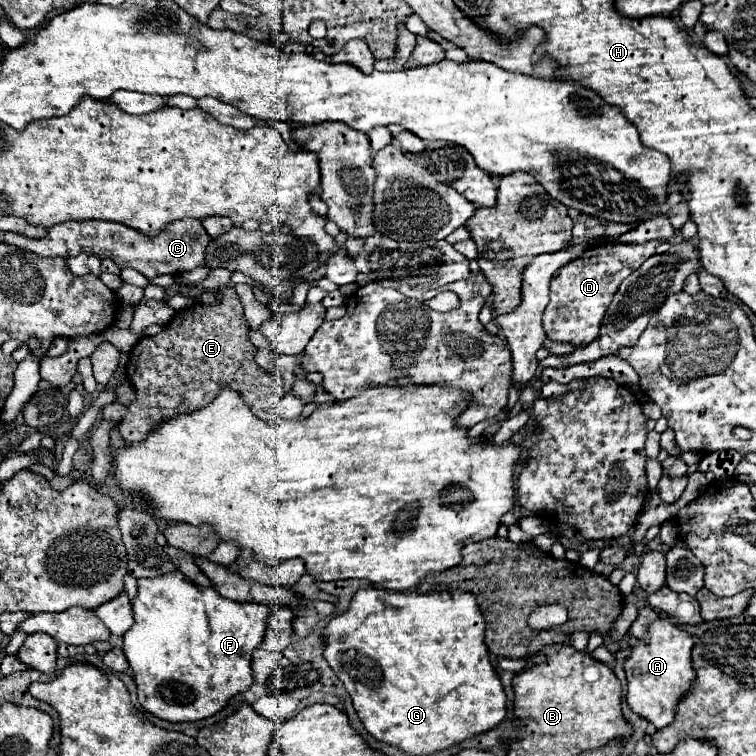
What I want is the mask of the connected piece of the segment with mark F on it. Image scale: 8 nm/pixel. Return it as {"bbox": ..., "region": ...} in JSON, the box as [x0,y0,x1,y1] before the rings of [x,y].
{"bbox":[122,570,270,722],"region":[[[176,570],[176,572],[168,572],[164,576],[156,576],[156,578],[138,578],[138,594],[132,600],[132,608],[134,608],[134,626],[124,634],[124,646],[122,648],[124,648],[126,660],[130,662],[130,668],[134,670],[134,680],[138,686],[138,702],[142,704],[142,708],[146,708],[154,716],[168,720],[168,722],[196,722],[196,720],[202,720],[202,718],[208,718],[208,716],[220,712],[234,694],[250,688],[250,684],[252,684],[252,668],[250,668],[252,650],[256,646],[260,646],[264,632],[266,632],[266,624],[268,624],[270,608],[266,604],[228,600],[228,598],[220,596],[212,586],[200,588],[200,586],[192,584],[190,580],[186,580],[184,574]]]}

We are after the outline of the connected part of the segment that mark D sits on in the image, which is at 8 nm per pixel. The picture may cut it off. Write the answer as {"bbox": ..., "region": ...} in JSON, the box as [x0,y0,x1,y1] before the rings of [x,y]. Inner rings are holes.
{"bbox":[542,240,658,348],"region":[[[658,240],[646,244],[606,242],[602,246],[590,246],[580,258],[560,268],[558,276],[552,278],[550,304],[546,306],[542,318],[546,336],[554,342],[570,342],[576,348],[588,346],[592,340],[596,340],[602,316],[610,306],[620,282],[640,268],[642,262],[654,254],[658,244]]]}

